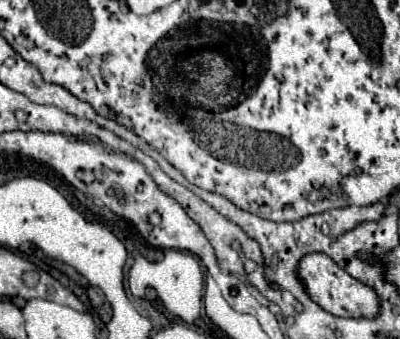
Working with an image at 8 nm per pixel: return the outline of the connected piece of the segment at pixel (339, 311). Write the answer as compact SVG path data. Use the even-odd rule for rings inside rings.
M324 253L304 255L298 261L296 275L304 283L304 291L308 293L308 297L332 315L338 315L338 317L374 317L374 315L378 315L378 297L376 297L374 289L370 289L368 285L350 277L344 269L340 269Z

